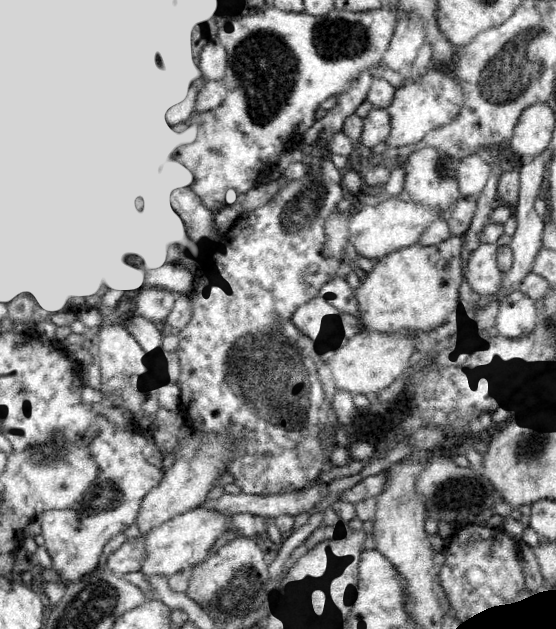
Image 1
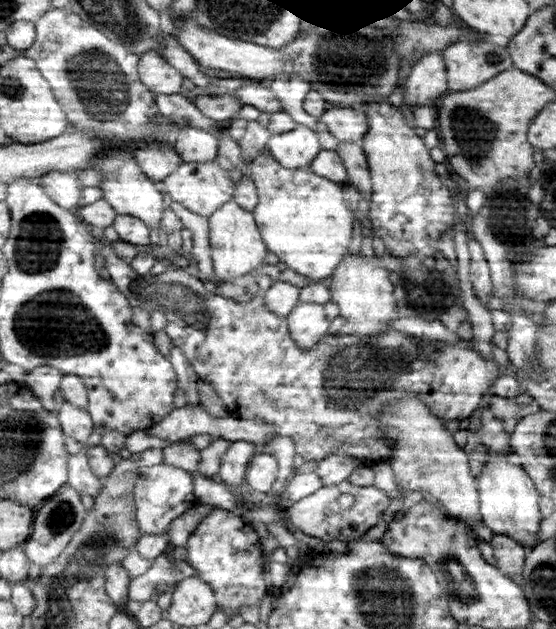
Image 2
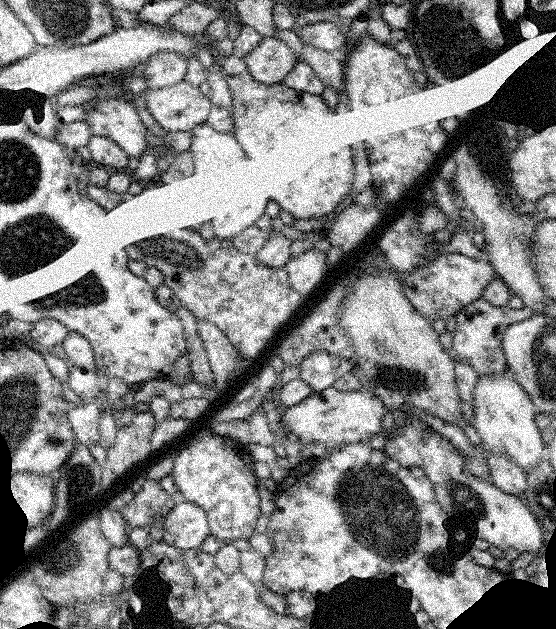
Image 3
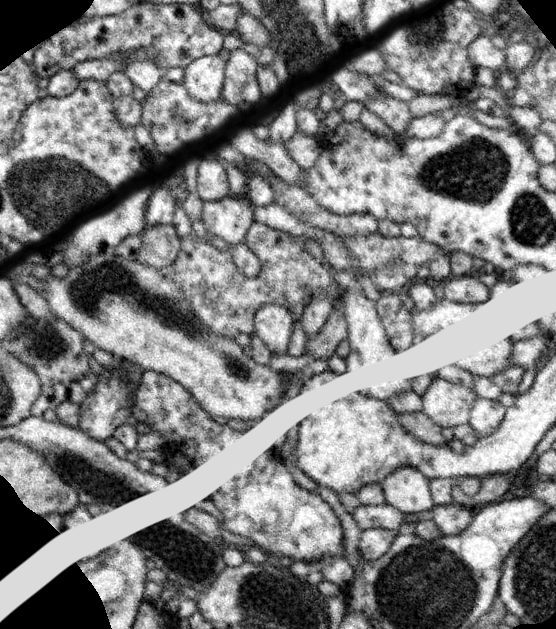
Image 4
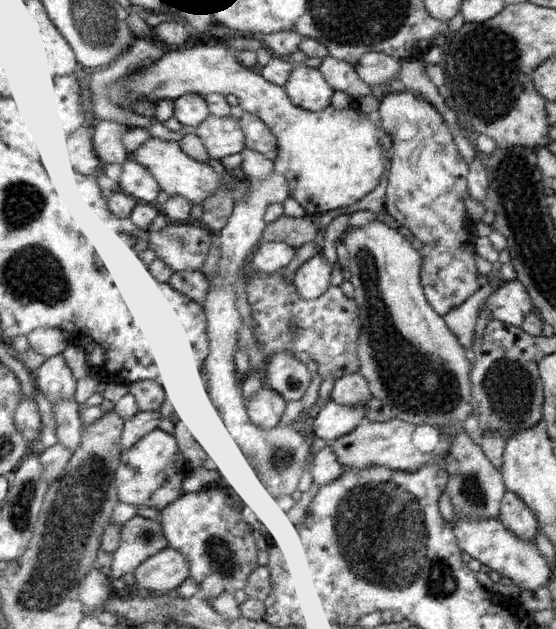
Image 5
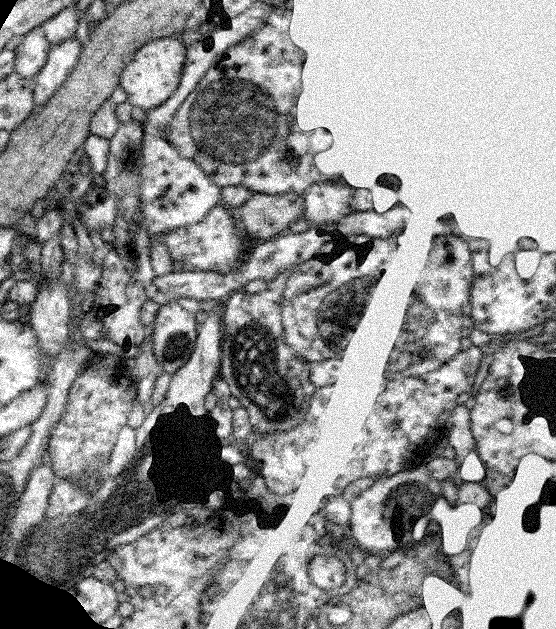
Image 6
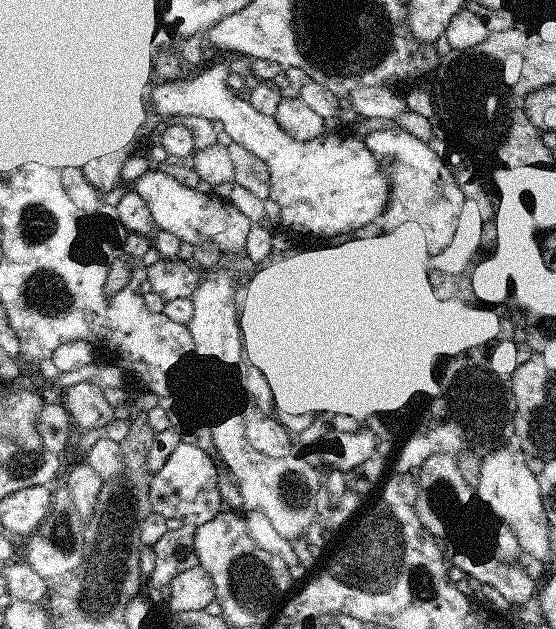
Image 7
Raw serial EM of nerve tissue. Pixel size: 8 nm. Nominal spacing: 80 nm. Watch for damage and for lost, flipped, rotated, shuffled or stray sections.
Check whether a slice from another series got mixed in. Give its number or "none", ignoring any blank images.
6

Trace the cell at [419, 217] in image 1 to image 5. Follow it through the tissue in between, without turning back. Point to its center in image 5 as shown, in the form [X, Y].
[282, 453]

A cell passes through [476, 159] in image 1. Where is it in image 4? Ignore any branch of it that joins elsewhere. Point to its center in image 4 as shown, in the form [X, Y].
[484, 416]

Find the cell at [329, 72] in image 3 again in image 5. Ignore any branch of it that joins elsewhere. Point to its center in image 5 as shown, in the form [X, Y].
[343, 78]

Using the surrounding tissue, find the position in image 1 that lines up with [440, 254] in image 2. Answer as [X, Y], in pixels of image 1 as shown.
[404, 436]

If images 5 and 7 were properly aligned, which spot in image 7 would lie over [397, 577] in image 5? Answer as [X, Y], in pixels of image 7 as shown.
[381, 584]

